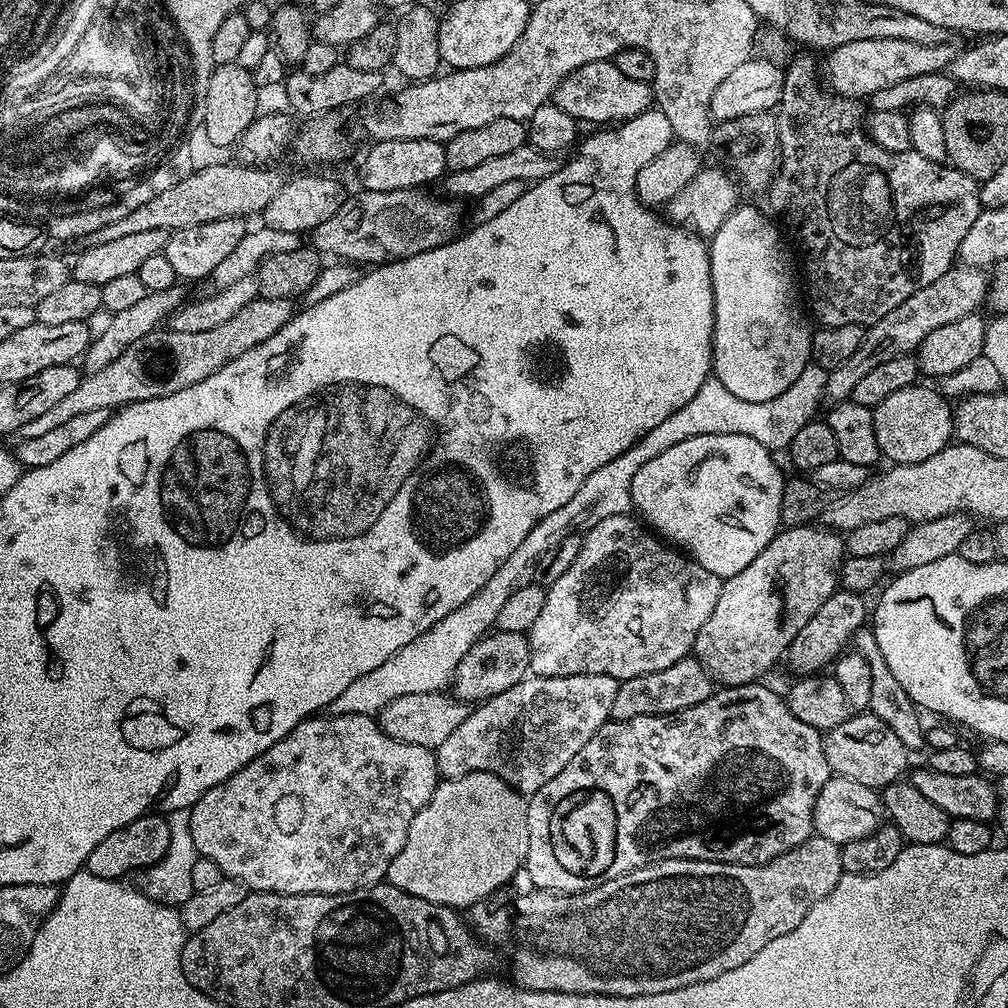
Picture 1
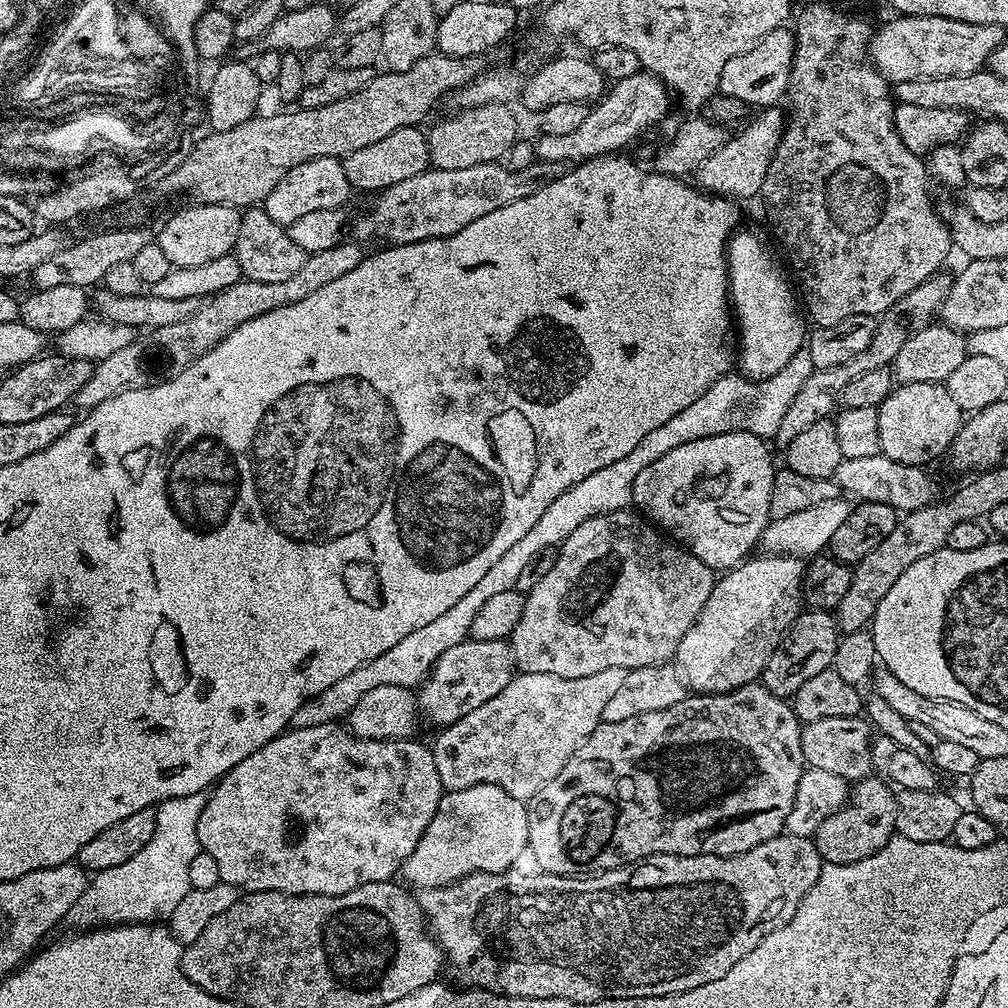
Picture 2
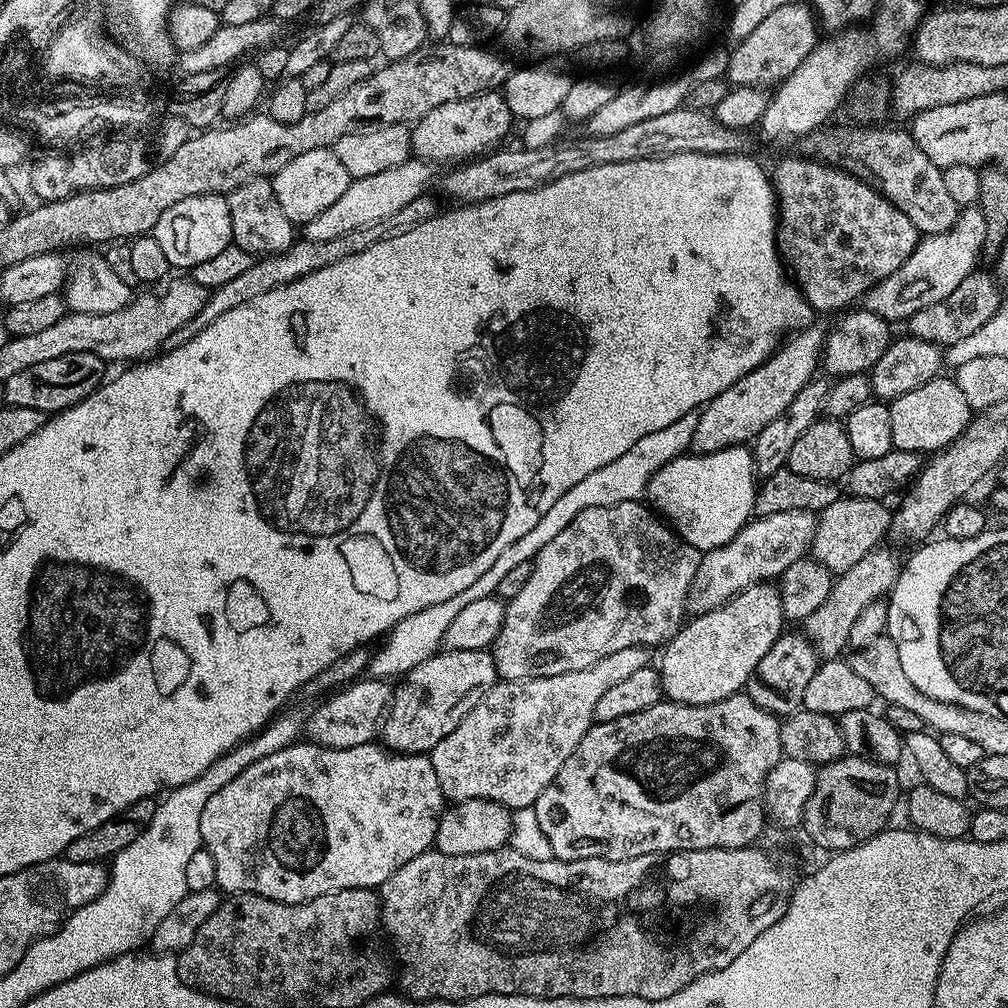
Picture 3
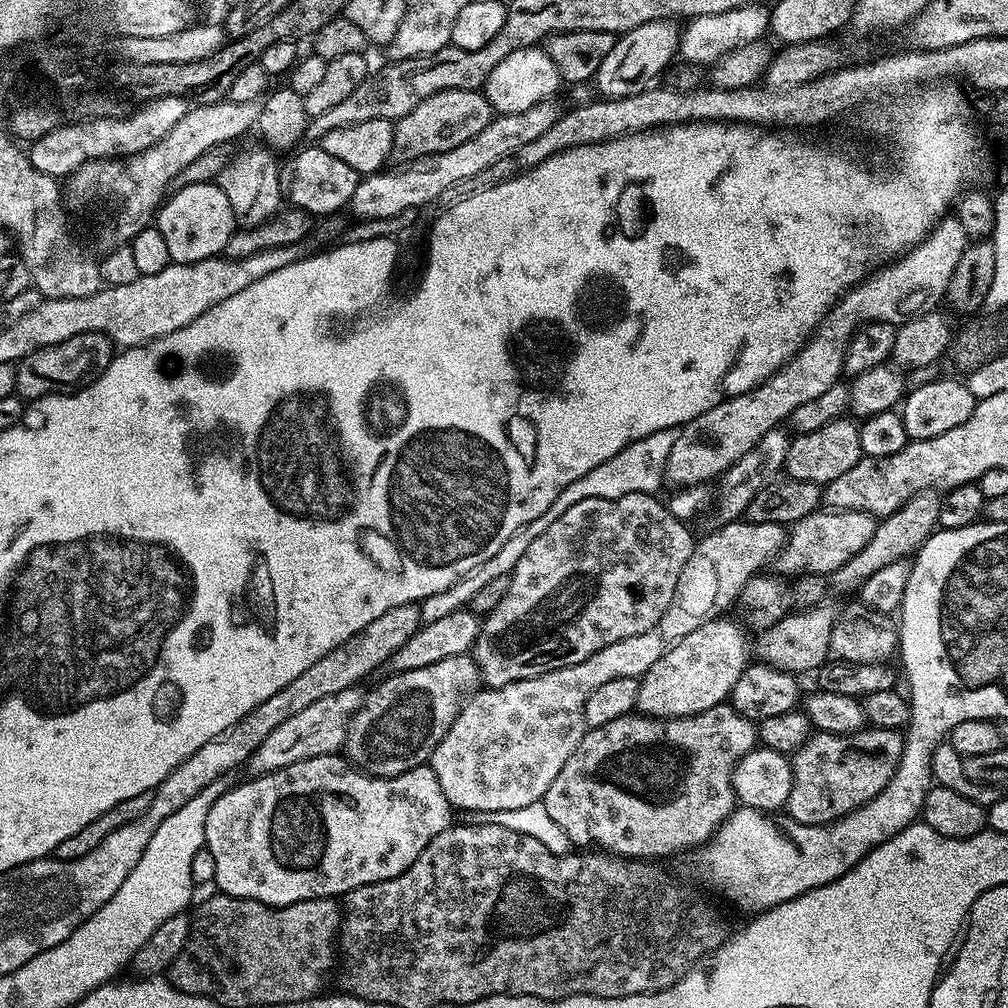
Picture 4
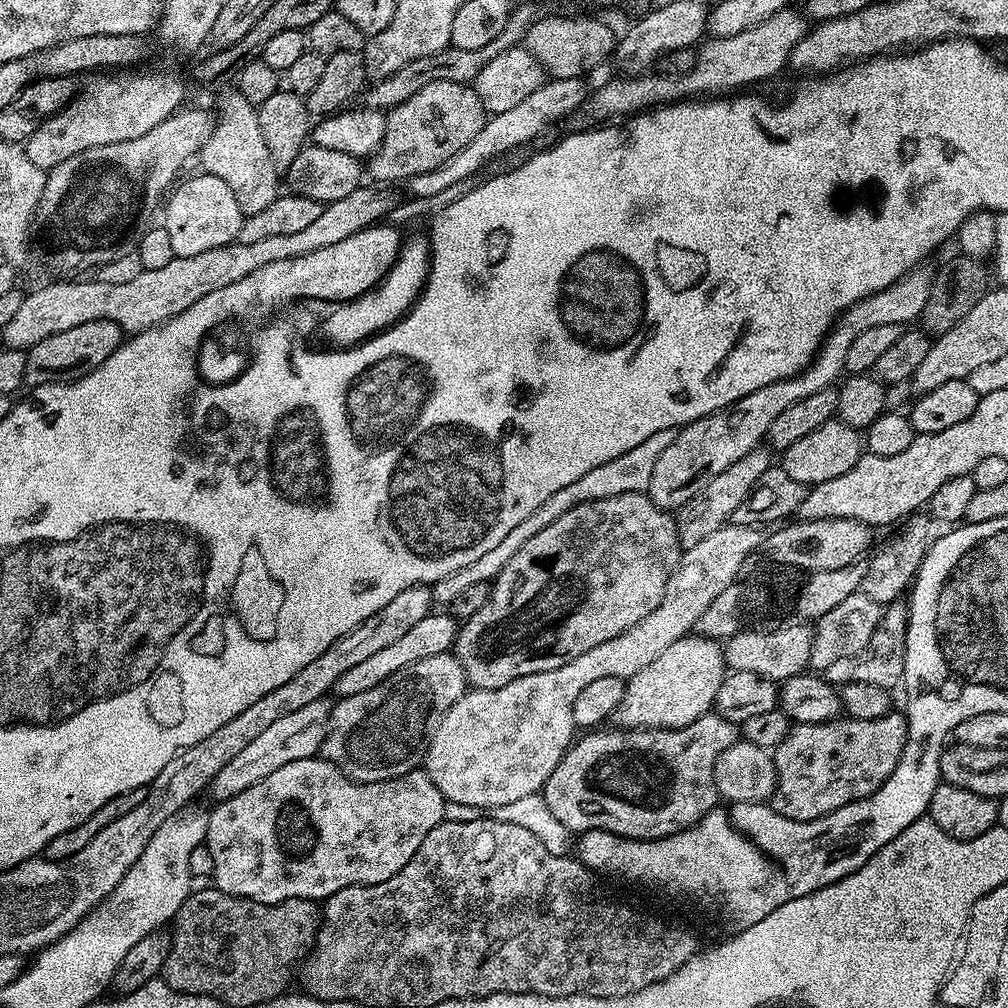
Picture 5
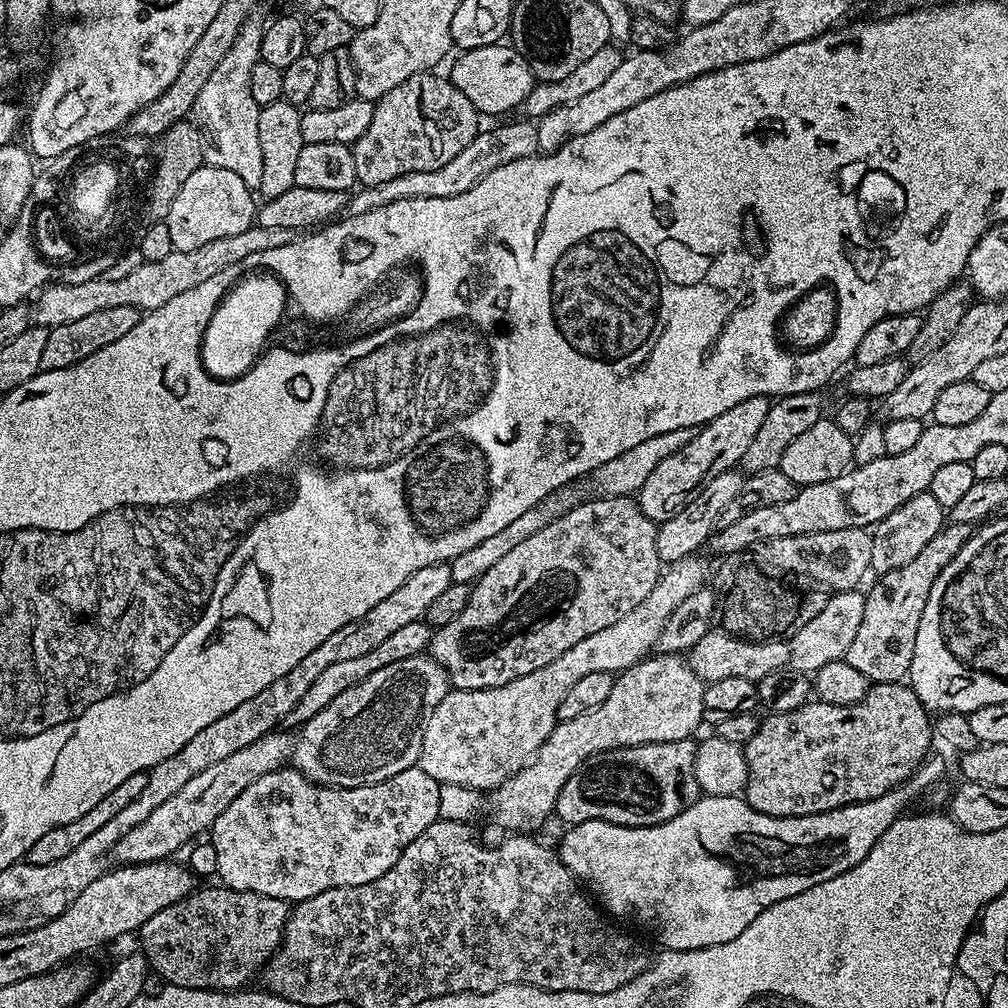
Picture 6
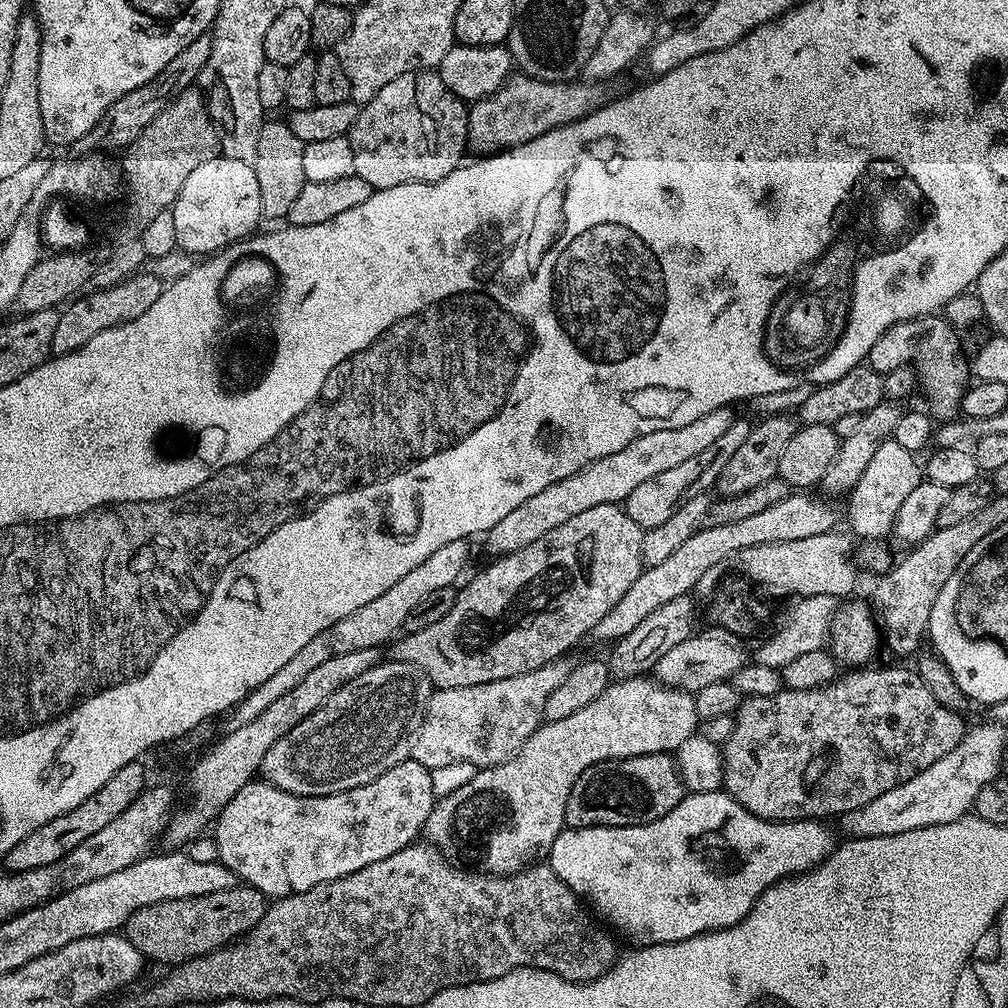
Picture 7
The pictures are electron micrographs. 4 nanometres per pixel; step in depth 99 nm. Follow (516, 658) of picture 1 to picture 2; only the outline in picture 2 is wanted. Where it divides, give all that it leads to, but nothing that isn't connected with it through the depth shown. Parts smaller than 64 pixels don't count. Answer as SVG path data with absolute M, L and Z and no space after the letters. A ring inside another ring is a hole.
M469 638L458 646L450 646L450 650L438 658L426 679L415 689L416 706L425 721L447 726L458 722L458 718L466 718L470 710L478 710L482 702L490 702L494 694L506 690L513 675L512 645L508 640Z

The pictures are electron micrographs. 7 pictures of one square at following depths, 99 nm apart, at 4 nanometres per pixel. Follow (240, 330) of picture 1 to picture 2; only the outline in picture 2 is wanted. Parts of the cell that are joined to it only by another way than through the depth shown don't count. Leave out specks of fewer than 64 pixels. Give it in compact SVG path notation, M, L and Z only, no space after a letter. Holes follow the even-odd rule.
M344 240L328 250L309 253L301 269L283 282L254 282L241 278L234 286L201 303L190 318L174 322L171 326L158 326L137 335L129 344L122 346L122 350L110 354L110 358L99 361L93 367L90 379L82 386L82 390L78 390L75 407L87 410L126 390L149 388L151 384L158 384L167 377L177 376L186 366L210 351L215 344L222 342L226 334L242 326L242 322L250 322L250 318L258 318L270 310L278 310L282 306L301 301L327 283L334 282L335 278L349 273L364 260L366 252L362 248L363 245L357 241Z

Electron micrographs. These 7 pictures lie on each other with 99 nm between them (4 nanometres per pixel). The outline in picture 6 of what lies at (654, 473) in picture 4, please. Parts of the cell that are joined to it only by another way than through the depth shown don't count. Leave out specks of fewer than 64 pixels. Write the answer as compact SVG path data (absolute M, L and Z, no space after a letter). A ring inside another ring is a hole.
M683 428L682 430L670 430L666 434L658 434L654 438L646 438L644 442L638 442L638 446L634 446L634 450L626 450L626 454L598 466L590 473L592 488L596 492L592 492L590 485L584 484L588 482L576 482L569 487L551 492L549 496L538 502L538 506L530 506L530 510L526 510L526 514L514 518L514 522L508 523L500 533L478 542L478 546L466 550L465 553L458 554L458 558L454 558L450 562L452 582L471 585L479 580L482 574L486 574L486 570L490 570L490 566L496 565L509 550L514 550L514 546L518 546L518 542L526 542L526 538L530 538L530 534L538 534L538 530L542 530L542 526L550 526L550 522L554 522L576 505L583 504L593 493L597 497L632 496L639 493L642 482L646 482L646 478L650 478L654 466L658 466L658 462L662 462L662 458L670 458L670 454L678 452L682 446L690 443L693 435L693 429Z

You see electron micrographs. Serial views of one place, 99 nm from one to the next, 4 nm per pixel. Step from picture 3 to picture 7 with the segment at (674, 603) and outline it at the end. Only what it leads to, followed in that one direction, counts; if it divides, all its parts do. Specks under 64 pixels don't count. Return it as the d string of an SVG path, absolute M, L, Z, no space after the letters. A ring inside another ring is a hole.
M621 505L593 506L590 510L585 510L583 514L578 514L574 518L562 522L562 526L550 530L550 534L542 534L542 538L530 542L530 546L522 546L522 550L514 550L514 554L497 556L488 562L492 564L486 565L464 589L461 587L457 591L454 606L438 622L431 623L426 630L401 635L391 645L391 648L393 647L390 652L391 659L418 666L426 673L436 688L457 688L458 686L478 686L482 682L498 682L502 678L514 678L518 674L530 674L530 670L538 670L549 664L551 660L567 657L568 651L583 636L587 637L591 634L594 626L598 626L598 622L602 622L602 618L606 618L606 614L610 614L610 610L614 610L614 606L618 606L622 594L626 594L626 590L630 590L630 586L634 586L634 580L644 571L646 567L642 550L644 533L645 529L640 528L638 522L634 522L634 518L630 518L630 514L625 512Z

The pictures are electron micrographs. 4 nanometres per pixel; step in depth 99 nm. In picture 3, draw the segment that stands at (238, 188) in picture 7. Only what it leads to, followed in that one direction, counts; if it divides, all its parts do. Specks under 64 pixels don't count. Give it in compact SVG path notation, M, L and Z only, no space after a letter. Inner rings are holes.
M223 195L195 196L182 198L182 202L174 202L162 218L152 227L150 233L162 246L169 265L173 269L184 268L190 270L198 266L198 262L206 262L216 257L226 246L232 243L230 230L230 206Z

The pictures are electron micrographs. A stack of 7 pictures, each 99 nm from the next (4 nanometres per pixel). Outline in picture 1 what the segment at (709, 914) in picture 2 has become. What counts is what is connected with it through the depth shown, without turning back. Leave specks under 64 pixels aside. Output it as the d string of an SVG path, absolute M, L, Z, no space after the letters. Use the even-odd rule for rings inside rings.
M814 834L806 843L800 844L794 850L790 850L765 864L727 864L713 860L657 860L655 864L635 868L594 890L579 892L573 896L539 890L493 892L485 900L479 900L478 903L467 909L466 919L472 931L485 944L495 948L503 959L505 956L512 963L510 980L517 988L561 996L566 994L586 994L587 996L662 994L698 982L706 982L710 978L718 978L730 970L738 970L738 966L750 962L750 958L754 958L754 954L758 954L758 950L762 950L762 946L770 943L775 936L790 934L790 930L794 930L794 926L798 926L798 922L802 922L802 918L806 918L809 910L818 902L822 902L822 898L826 898L826 894L830 894L830 890L834 890L834 886L838 886L841 876L845 875L840 850L841 845Z

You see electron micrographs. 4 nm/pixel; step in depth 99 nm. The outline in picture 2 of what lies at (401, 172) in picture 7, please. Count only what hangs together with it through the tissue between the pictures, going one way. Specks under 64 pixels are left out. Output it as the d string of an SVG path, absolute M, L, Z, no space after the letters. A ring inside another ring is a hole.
M487 104L474 106L457 111L457 116L448 116L440 120L431 129L427 129L429 165L438 170L467 170L469 166L494 164L505 159L504 155L516 144L516 116L511 112L508 104Z

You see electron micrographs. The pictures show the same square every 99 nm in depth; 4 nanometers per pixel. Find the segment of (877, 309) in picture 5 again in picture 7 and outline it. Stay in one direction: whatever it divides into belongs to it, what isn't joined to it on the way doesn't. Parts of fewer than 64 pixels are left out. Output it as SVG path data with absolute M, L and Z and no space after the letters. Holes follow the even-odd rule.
M740 418L733 419L726 434L722 434L722 438L717 438L707 450L702 450L702 454L698 454L695 458L690 458L678 466L673 466L671 470L666 470L654 478L649 478L647 482L640 483L624 501L622 505L624 511L628 512L630 518L634 518L634 522L638 522L638 526L642 529L662 526L662 522L666 522L666 518L670 518L670 514L678 511L680 505L689 496L695 492L707 493L715 485L718 474L722 474L722 466L726 466L726 462L730 462L730 457L742 447L742 442L746 442L751 429L752 424L749 421L746 422Z

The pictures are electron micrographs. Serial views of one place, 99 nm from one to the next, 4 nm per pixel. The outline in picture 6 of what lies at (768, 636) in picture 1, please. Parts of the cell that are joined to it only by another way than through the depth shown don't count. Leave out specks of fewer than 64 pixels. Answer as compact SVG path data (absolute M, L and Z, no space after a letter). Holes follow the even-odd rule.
M652 654L619 673L602 706L594 706L594 710L586 710L586 714L578 714L578 718L559 721L547 742L536 751L534 759L515 772L505 784L495 788L491 796L497 822L508 828L504 830L519 830L524 834L531 833L531 828L538 827L540 823L541 827L555 813L558 794L562 794L562 786L566 786L570 774L577 772L597 752L642 746L650 742L678 742L695 737L696 727L704 724L705 687L691 663L680 654Z

